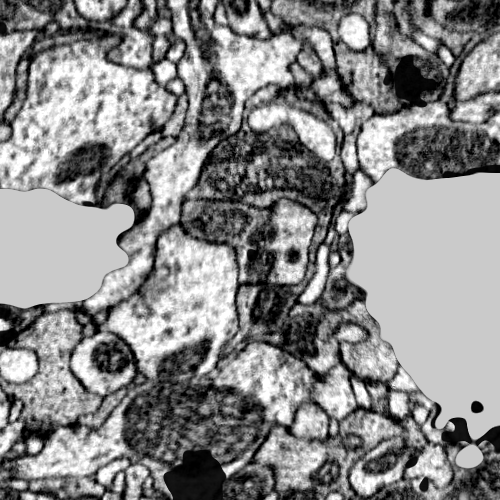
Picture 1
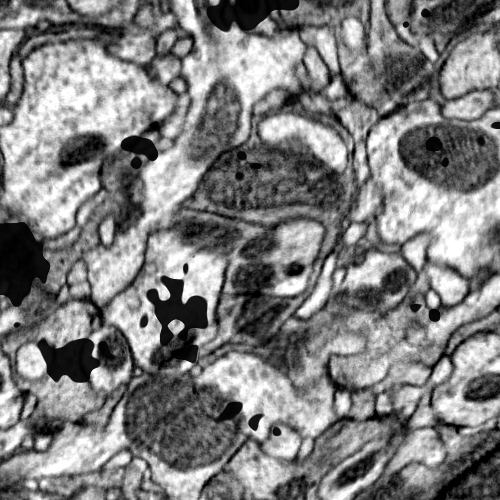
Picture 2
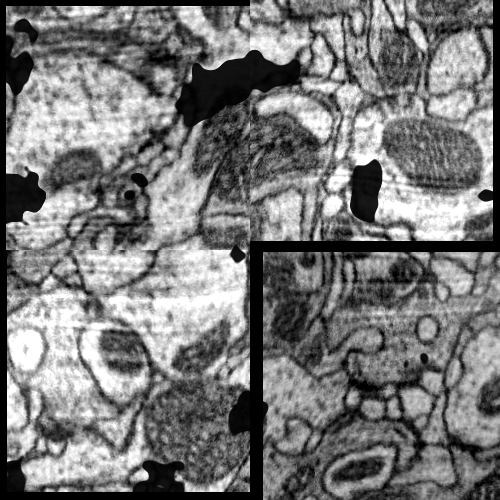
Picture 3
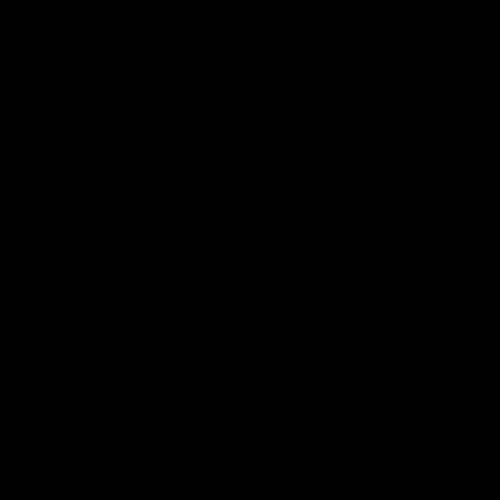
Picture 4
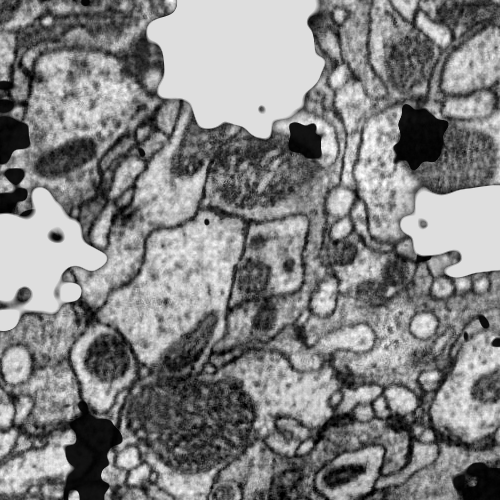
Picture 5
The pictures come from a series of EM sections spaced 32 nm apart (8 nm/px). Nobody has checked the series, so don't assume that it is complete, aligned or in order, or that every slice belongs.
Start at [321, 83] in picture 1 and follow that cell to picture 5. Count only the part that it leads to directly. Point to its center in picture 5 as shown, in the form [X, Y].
[342, 75]

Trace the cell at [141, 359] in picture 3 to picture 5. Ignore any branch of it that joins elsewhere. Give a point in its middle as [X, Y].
[109, 366]

